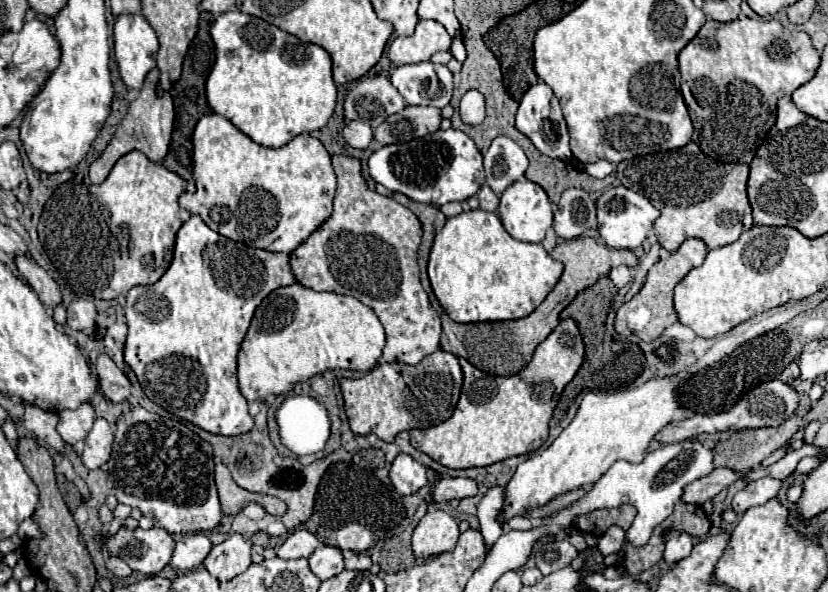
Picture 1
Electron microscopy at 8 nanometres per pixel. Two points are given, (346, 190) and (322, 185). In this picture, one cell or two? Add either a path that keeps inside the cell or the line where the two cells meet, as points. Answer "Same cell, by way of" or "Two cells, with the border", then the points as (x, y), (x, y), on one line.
Two cells, with the border (290, 254), (303, 241), (306, 241), (307, 237), (315, 229), (318, 229), (333, 212), (333, 203), (336, 195), (336, 175), (332, 166), (331, 156)

